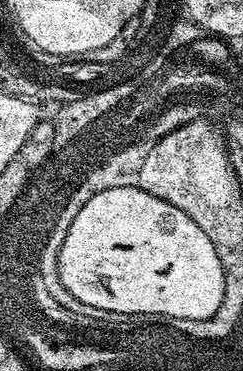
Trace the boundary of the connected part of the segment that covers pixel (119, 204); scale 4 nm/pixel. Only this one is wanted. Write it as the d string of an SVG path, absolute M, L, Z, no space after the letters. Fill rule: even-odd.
M138 185L113 187L111 190L100 191L92 195L84 207L80 207L80 215L72 219L72 227L68 227L68 235L64 235L64 243L60 247L59 275L64 287L72 295L76 295L78 304L87 304L91 311L116 311L117 313L155 313L161 317L174 317L178 321L192 319L193 321L207 321L220 307L224 299L224 283L210 283L210 263L220 263L220 259L214 259L216 247L212 247L212 239L180 207L172 207L164 199L144 191Z

